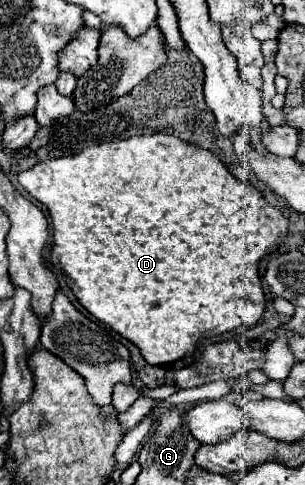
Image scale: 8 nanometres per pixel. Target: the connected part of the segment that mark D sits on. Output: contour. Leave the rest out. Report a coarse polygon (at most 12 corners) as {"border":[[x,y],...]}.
{"border":[[212,152],[38,162],[78,302],[172,364],[254,326],[288,220]]}

